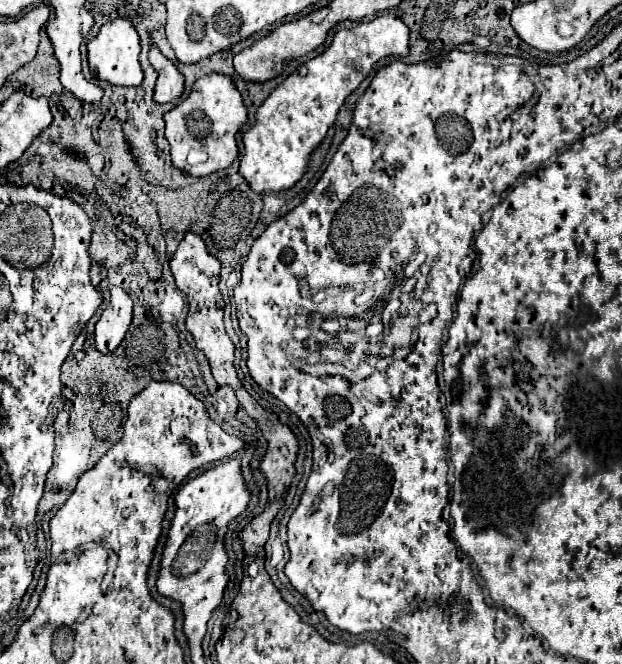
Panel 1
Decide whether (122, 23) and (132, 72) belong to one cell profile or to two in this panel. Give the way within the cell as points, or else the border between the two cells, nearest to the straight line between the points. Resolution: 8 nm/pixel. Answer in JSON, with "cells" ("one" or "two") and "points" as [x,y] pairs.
{"cells":"one","points":[[128,60]]}

